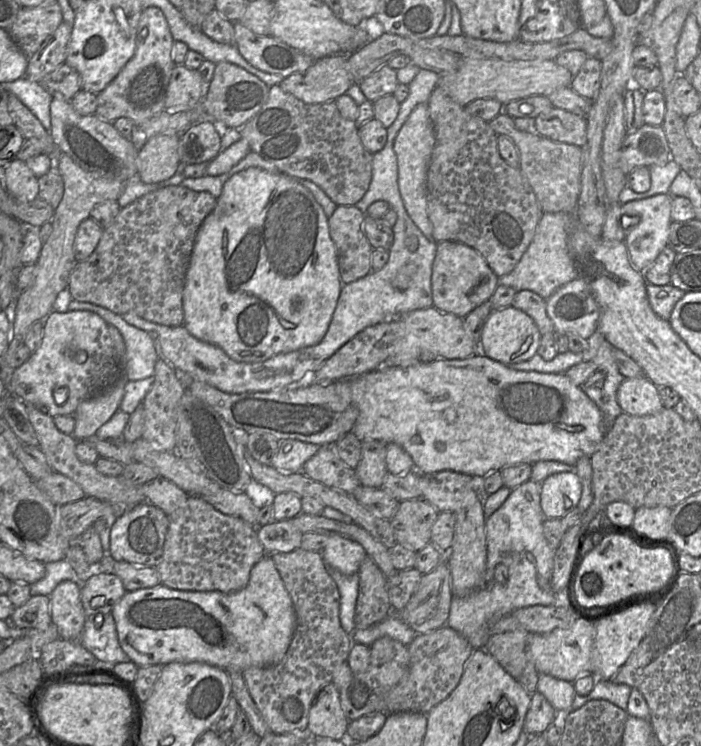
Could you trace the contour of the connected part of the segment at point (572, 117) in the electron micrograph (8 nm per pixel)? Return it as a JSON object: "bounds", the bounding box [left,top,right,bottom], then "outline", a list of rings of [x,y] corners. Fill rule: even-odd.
{"bounds":[533,107,587,147],"outline":[[[553,107],[533,121],[534,131],[556,142],[582,147],[587,141],[586,116]]]}

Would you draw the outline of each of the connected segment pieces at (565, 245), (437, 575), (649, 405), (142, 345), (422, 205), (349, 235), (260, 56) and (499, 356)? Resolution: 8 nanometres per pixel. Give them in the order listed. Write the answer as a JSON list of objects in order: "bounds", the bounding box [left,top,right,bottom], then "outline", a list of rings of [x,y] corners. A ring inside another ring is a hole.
[{"bounds":[498,212,578,300],"outline":[[[544,212],[533,240],[515,268],[510,273],[498,277],[498,285],[511,287],[516,292],[529,290],[546,300],[558,288],[578,278],[578,272],[569,251],[569,234],[574,223],[575,214]]]},{"bounds":[390,561,452,634],"outline":[[[446,561],[422,575],[418,586],[403,609],[390,614],[398,617],[417,634],[445,625],[452,602],[450,570]]]},{"bounds":[618,375,664,416],"outline":[[[645,375],[625,378],[618,388],[618,403],[623,413],[646,416],[664,408],[659,388]]]},{"bounds":[57,300,158,380],"outline":[[[71,300],[68,305],[59,305],[57,312],[88,310],[101,316],[109,325],[116,327],[125,344],[124,373],[128,380],[141,380],[154,376],[158,356],[153,338],[147,331],[128,324],[122,316],[102,306]]]},{"bounds":[394,103,435,240],"outline":[[[427,103],[418,104],[409,114],[394,140],[398,164],[398,187],[407,214],[428,240],[433,240],[433,226],[427,214],[427,172],[435,146],[435,134]]]},{"bounds":[328,205,373,284],"outline":[[[339,205],[328,217],[329,234],[335,245],[343,284],[356,281],[371,271],[373,247],[362,228],[365,216],[355,205]]]},{"bounds":[233,21,315,79],"outline":[[[239,21],[233,22],[235,46],[255,68],[284,79],[305,71],[315,60],[273,37],[257,35]]]},{"bounds":[480,306,541,365],"outline":[[[508,306],[493,310],[487,317],[480,338],[480,352],[504,365],[530,360],[538,350],[541,333],[532,318],[520,309]]]}]

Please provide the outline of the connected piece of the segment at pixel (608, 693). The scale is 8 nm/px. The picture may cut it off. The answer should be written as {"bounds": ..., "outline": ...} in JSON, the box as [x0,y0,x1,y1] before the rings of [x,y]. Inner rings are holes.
{"bounds":[570,679,632,711],"outline":[[[598,679],[589,694],[575,695],[570,709],[577,710],[590,700],[607,700],[626,711],[631,690],[632,687],[626,684],[619,684],[613,680]]]}

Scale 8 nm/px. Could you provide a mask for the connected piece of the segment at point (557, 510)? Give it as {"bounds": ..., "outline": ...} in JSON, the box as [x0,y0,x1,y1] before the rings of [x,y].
{"bounds":[541,472,582,519],"outline":[[[560,472],[541,483],[541,509],[546,519],[560,519],[577,507],[582,482],[576,473]]]}

